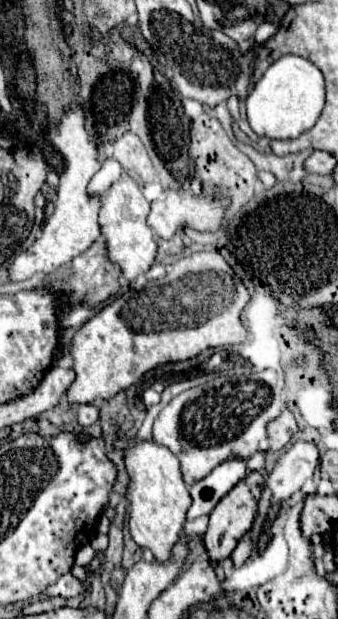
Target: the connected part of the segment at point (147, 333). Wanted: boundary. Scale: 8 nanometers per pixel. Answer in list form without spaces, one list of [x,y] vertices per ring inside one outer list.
[[[219,256],[215,258],[215,266],[207,268],[205,258],[197,270],[189,270],[189,258],[183,258],[173,264],[173,270],[167,272],[159,280],[147,282],[143,290],[129,290],[119,296],[115,302],[107,304],[101,312],[97,312],[89,322],[85,322],[75,338],[71,354],[75,358],[73,370],[77,374],[75,382],[67,390],[67,400],[73,404],[95,402],[99,398],[111,398],[119,390],[135,384],[145,372],[171,362],[191,360],[199,356],[207,348],[239,344],[247,338],[247,330],[241,322],[241,312],[249,304],[251,292],[245,288],[241,278],[233,278],[231,266]]]

